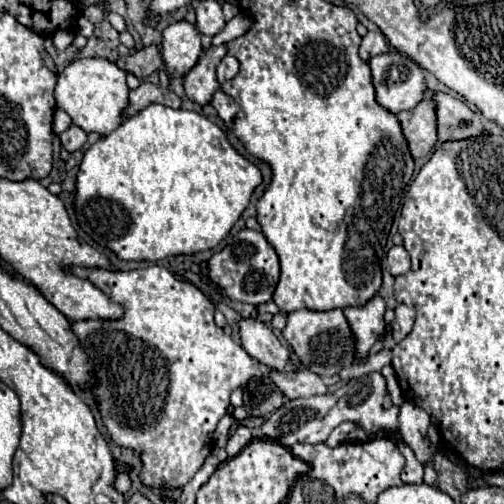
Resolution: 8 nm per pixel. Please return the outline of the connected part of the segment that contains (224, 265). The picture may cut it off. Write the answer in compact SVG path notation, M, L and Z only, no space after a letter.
M244 228L238 234L234 234L232 240L208 260L208 274L210 280L216 286L220 286L230 300L258 306L272 300L280 276L280 262L274 248L268 244L262 232Z

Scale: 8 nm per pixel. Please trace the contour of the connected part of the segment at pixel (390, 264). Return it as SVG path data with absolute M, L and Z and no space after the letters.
M392 246L383 258L382 269L387 270L392 276L406 274L410 270L410 254L404 250L404 246Z

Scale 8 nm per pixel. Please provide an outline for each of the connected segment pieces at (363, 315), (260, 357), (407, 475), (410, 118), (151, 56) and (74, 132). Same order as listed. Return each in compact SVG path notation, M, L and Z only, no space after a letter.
M374 296L366 306L344 310L344 316L356 338L356 360L368 356L370 348L382 334L384 312L386 312L386 304L382 296Z
M254 318L240 320L240 340L242 348L250 354L250 358L258 360L260 364L266 364L276 372L284 372L286 366L298 370L296 362L290 356L290 350L280 344L280 340L266 324L256 322Z
M398 442L398 450L404 454L406 458L406 466L402 470L402 480L406 484L420 484L422 482L422 464L418 464L414 452L404 444L404 442Z
M424 98L418 102L416 108L408 110L408 112L398 112L396 118L402 126L402 134L408 142L412 158L428 156L438 140L438 136L436 136L436 104L430 98Z
M150 44L144 46L142 50L134 50L126 56L120 56L120 60L116 62L122 70L132 72L138 78L146 78L150 76L154 70L158 70L162 66L162 54L160 54L160 46Z
M70 126L70 128L66 128L66 130L60 134L60 142L62 142L62 146L64 146L68 152L80 150L80 148L84 146L86 138L88 138L88 134L86 134L82 128L78 128L78 126Z

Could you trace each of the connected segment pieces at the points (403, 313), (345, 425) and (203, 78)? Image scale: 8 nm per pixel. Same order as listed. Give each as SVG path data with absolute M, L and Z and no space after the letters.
M398 304L396 306L396 318L394 318L394 328L392 328L392 336L394 342L400 342L402 338L406 338L414 326L414 308L406 306L406 304Z
M342 422L338 428L334 428L332 430L332 434L326 438L326 446L330 446L330 448L336 448L338 444L342 444L344 440L346 440L346 434L350 432L354 428L354 424L352 422Z
M226 44L218 46L218 48L208 48L198 64L184 76L184 88L186 88L186 96L204 106L212 100L214 92L220 88L220 82L216 80L216 64L222 60L222 56L228 52Z

